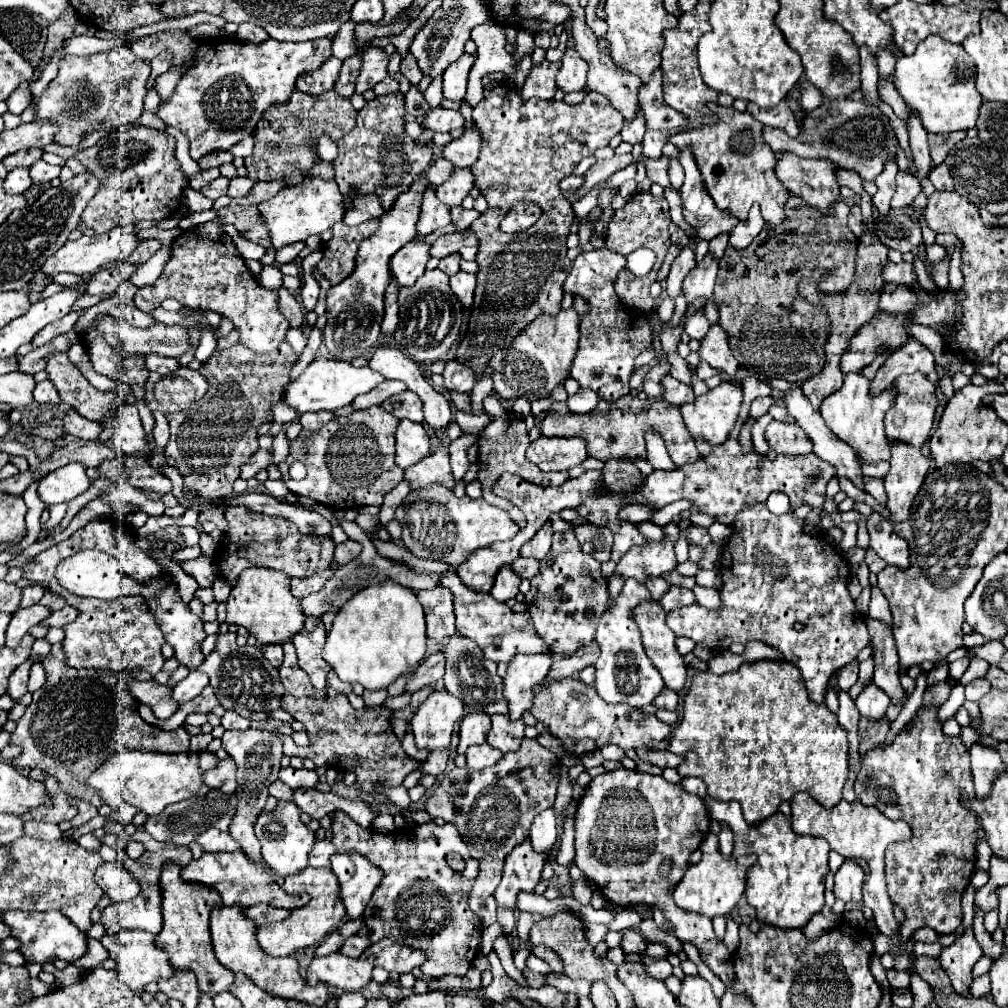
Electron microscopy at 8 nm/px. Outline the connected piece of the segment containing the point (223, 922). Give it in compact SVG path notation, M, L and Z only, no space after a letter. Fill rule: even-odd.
M239 906L215 908L211 914L211 936L213 936L213 950L215 950L217 960L231 972L241 972L241 974L249 976L265 992L285 998L285 1000L299 1000L299 1002L315 1004L315 1006L325 1006L329 1002L327 986L321 984L321 986L311 988L301 978L297 960L293 956L273 958L273 956L267 956L259 948L257 938L255 938L255 922L251 922L243 916L243 908L239 908Z

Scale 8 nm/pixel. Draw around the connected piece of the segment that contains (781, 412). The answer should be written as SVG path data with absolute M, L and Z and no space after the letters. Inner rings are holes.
M773 404L773 406L769 408L769 414L771 414L775 420L781 420L781 422L785 422L785 424L791 424L791 422L793 422L793 418L787 414L787 408L785 408L783 404Z

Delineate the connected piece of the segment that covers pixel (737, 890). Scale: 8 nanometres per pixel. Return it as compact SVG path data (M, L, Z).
M709 834L703 844L701 850L705 850L703 858L699 864L693 864L685 876L681 878L681 882L675 886L673 898L679 904L679 908L689 910L689 912L697 912L709 918L715 916L727 916L739 902L743 890L745 890L745 876L747 870L755 864L755 856L743 856L743 860L733 858L733 856L723 856L719 852L719 838L715 834Z

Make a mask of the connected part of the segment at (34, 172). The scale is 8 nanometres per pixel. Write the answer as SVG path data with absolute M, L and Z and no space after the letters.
M39 160L31 166L31 180L33 180L33 184L47 184L53 178L57 178L59 172L61 172L59 166L51 166L51 164L45 164L43 160Z

